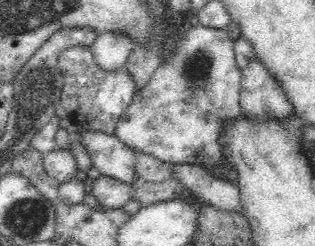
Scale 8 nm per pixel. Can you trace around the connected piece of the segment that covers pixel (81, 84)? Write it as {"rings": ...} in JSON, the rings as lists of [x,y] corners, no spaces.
{"rings":[[[81,45],[61,51],[58,65],[64,80],[61,102],[72,121],[83,130],[113,134],[124,110],[133,102],[133,79],[123,68],[115,73],[102,71],[94,61],[92,49]]]}

